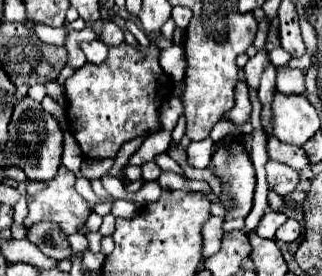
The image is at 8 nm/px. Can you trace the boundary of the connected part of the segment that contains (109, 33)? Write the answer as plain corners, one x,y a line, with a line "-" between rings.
106,21
100,26
98,38
108,46
118,46
124,41
124,33
113,21

